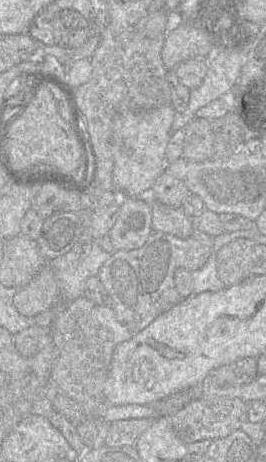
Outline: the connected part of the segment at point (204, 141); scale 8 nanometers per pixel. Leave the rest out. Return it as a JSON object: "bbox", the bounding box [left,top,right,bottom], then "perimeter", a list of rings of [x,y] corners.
{"bbox":[182,117,214,162],"perimeter":[[[195,117],[185,126],[184,134],[182,158],[194,162],[212,158],[214,133],[211,120]]]}

